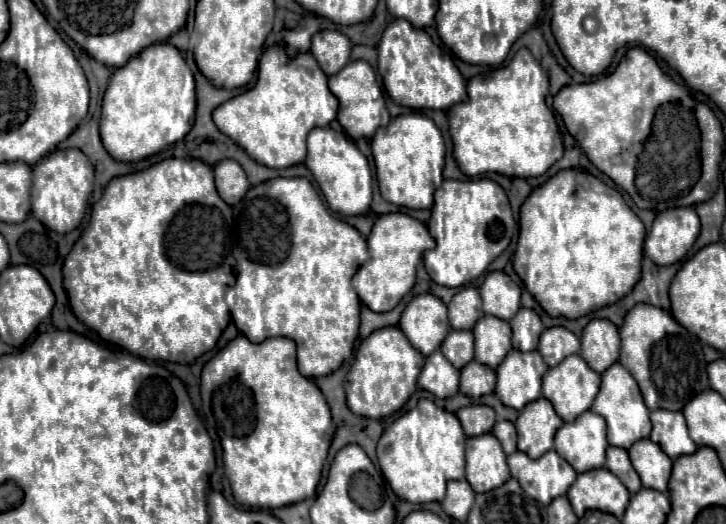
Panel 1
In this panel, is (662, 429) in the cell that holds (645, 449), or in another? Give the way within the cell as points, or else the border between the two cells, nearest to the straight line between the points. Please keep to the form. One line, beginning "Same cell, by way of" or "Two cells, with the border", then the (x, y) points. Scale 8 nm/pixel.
Two cells, with the border (650, 438), (659, 444), (663, 452), (666, 452), (667, 456), (670, 456), (671, 460), (674, 461)

